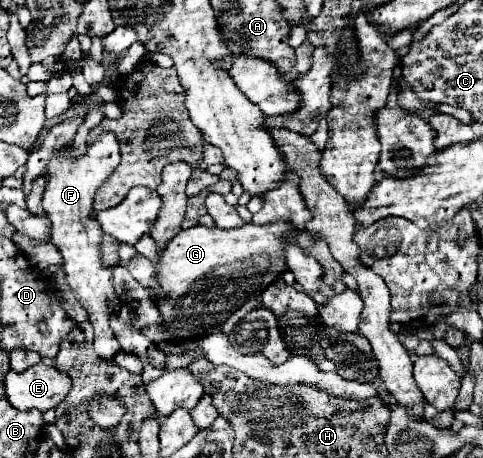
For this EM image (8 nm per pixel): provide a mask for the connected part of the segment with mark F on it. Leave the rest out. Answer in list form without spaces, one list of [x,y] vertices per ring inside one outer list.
[[[104,131],[90,145],[86,145],[86,153],[80,157],[72,155],[74,147],[66,147],[62,151],[54,151],[48,163],[46,173],[46,191],[42,197],[42,207],[52,221],[52,243],[58,247],[62,255],[62,269],[66,273],[66,283],[72,293],[80,301],[80,305],[88,311],[88,319],[94,325],[94,349],[102,359],[114,357],[120,351],[118,341],[108,325],[110,313],[118,313],[118,295],[114,295],[112,271],[102,265],[98,259],[98,243],[104,237],[102,227],[90,219],[94,191],[104,183],[104,179],[114,171],[120,163],[120,145],[114,133]]]

